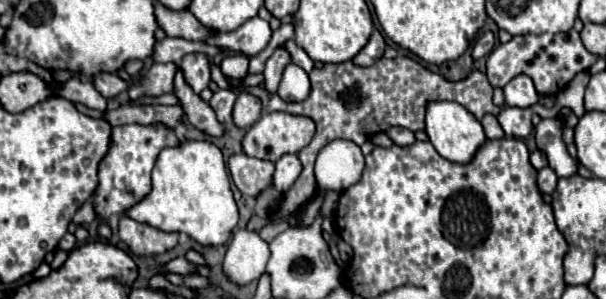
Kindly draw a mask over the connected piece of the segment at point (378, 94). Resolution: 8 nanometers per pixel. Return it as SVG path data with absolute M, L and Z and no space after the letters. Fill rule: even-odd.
M382 57L372 67L356 67L352 61L336 63L336 65L324 65L316 67L310 73L312 93L306 101L300 103L286 103L276 93L266 91L264 87L244 87L238 79L226 79L230 89L240 89L246 93L256 95L262 101L264 111L284 111L292 115L304 115L310 117L316 123L316 135L314 139L298 153L300 161L304 163L304 171L300 179L284 193L284 199L280 201L278 213L274 221L290 219L294 213L298 215L300 209L308 199L316 195L316 179L314 179L314 161L316 155L324 145L328 145L334 139L350 139L356 145L362 145L368 141L374 133L386 131L388 127L400 125L410 131L422 131L424 129L424 103L428 101L456 101L462 107L466 107L476 119L482 119L486 113L498 115L500 107L492 101L492 85L488 83L486 75L480 71L472 71L470 77L458 83L450 83L442 79L438 73L428 71L420 63L416 63L410 57L394 57L386 59Z

